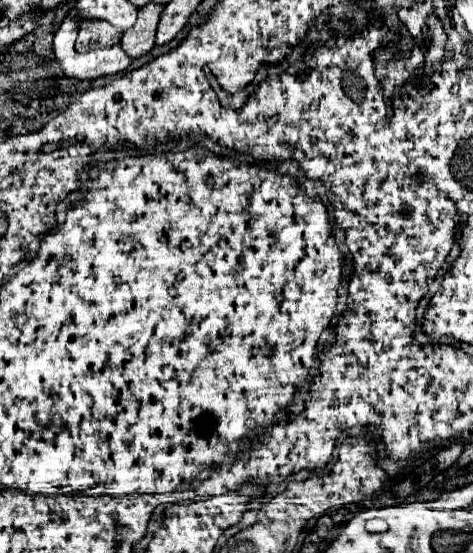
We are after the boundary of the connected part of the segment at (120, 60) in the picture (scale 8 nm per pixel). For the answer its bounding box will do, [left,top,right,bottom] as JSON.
[54,21,130,79]

